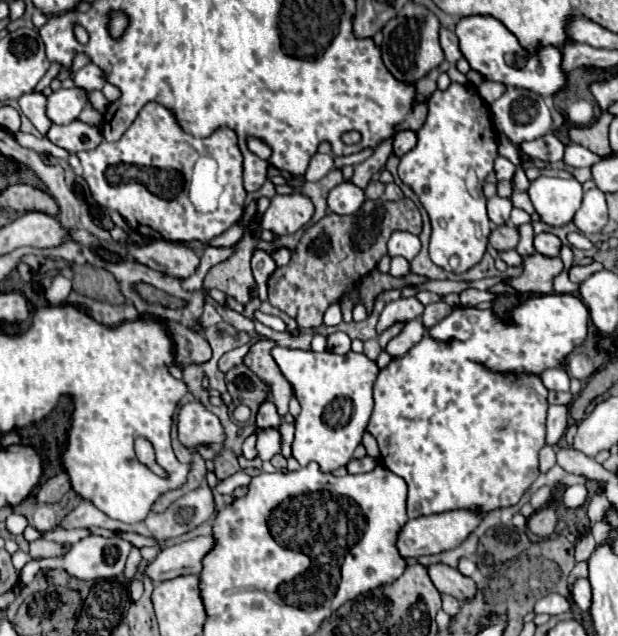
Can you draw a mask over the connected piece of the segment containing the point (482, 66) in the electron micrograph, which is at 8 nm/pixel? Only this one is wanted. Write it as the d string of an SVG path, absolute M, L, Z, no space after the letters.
M462 17L456 25L456 35L460 39L460 51L474 71L478 71L486 81L496 81L506 87L530 89L542 97L554 97L568 85L568 75L562 71L562 49L548 45L540 47L536 53L520 47L518 39L494 17Z

